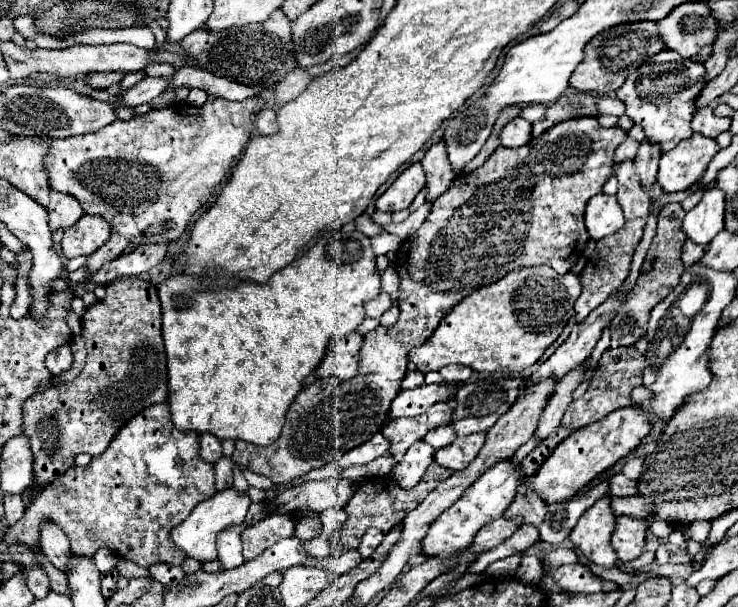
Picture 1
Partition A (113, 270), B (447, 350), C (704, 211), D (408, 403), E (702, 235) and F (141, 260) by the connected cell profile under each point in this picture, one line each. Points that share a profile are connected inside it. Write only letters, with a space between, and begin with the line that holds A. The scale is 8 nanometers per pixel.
A F
B
C E
D

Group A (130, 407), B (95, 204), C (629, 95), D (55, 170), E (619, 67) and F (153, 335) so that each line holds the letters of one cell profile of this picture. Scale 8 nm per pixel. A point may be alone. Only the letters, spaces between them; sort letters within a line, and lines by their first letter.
A F
B D
C
E

